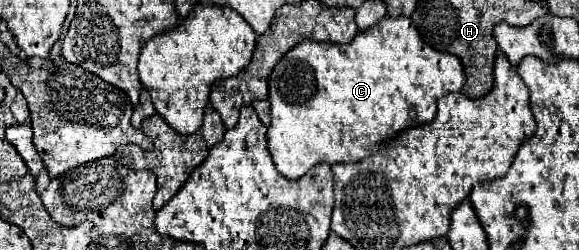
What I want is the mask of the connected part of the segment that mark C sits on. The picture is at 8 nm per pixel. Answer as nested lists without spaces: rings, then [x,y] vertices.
[[[385,16],[383,22],[377,22],[371,30],[359,30],[347,44],[303,40],[293,46],[281,62],[277,62],[269,76],[269,154],[277,170],[291,180],[301,178],[319,162],[337,164],[363,160],[371,154],[371,150],[379,150],[379,144],[397,132],[431,122],[437,114],[437,98],[449,92],[459,92],[463,84],[465,74],[459,58],[427,46],[407,16]]]

